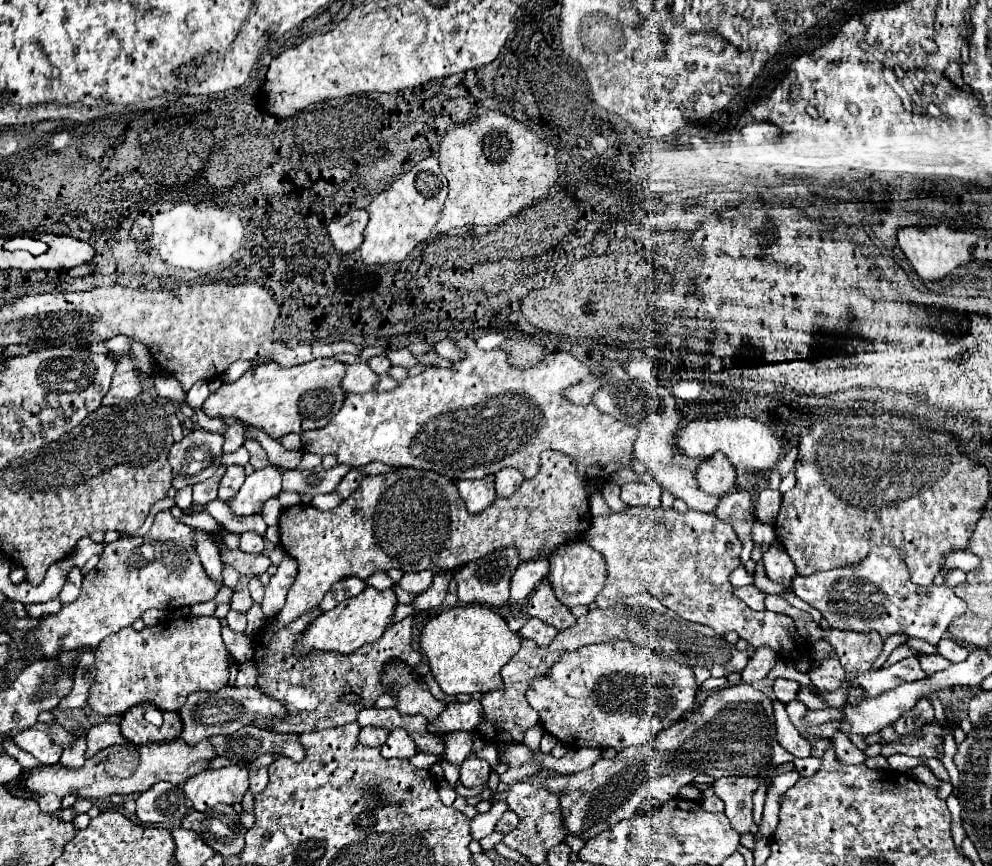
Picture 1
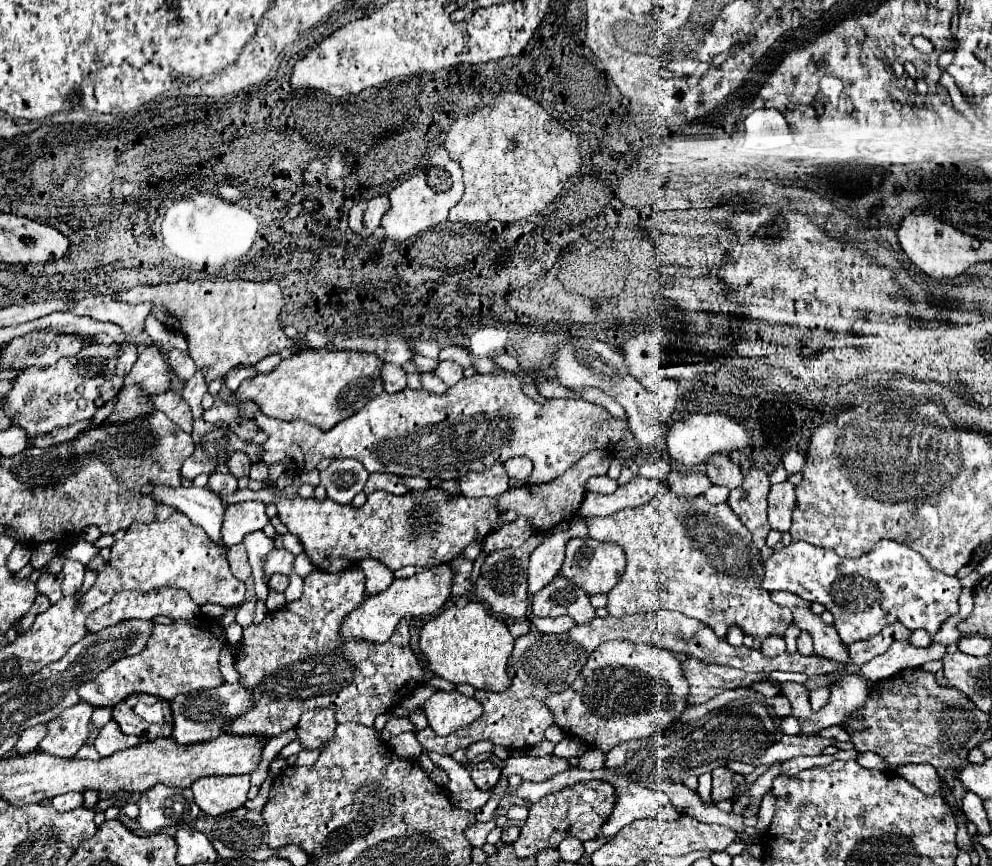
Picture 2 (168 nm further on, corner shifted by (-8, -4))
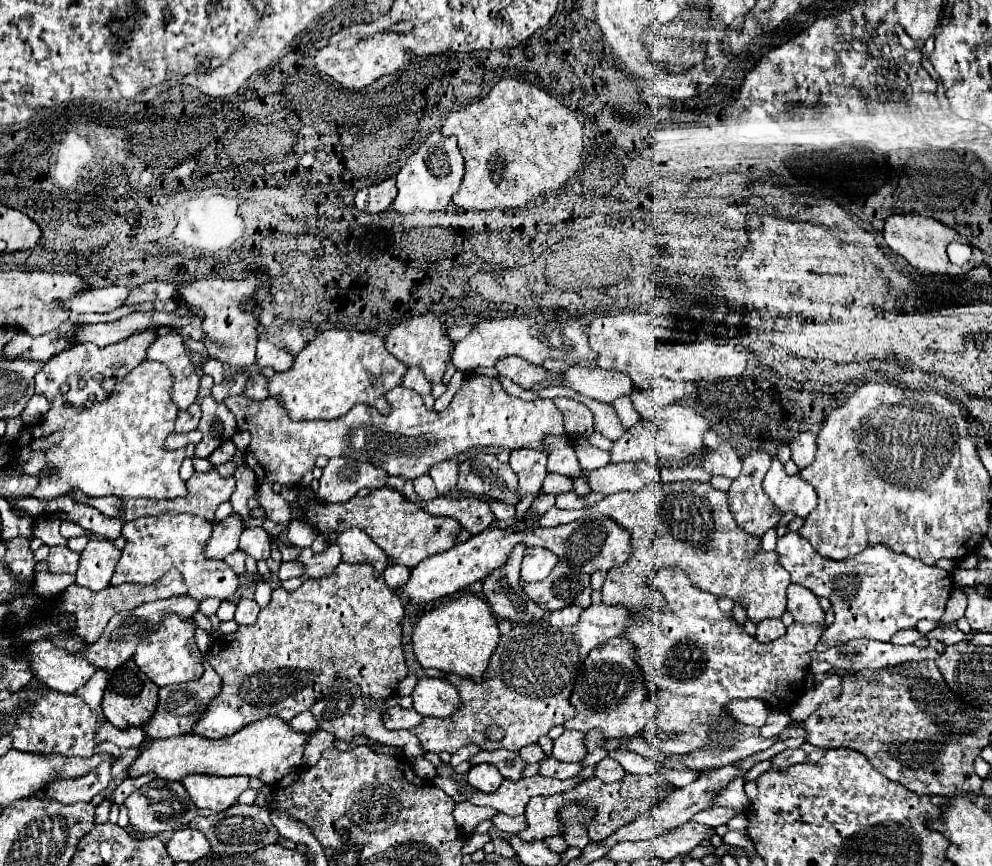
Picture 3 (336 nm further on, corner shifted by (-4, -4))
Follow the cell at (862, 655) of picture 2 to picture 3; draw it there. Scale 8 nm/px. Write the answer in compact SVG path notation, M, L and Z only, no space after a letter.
M909 630L909 632L897 632L897 636L893 636L893 644L913 644L915 640L919 640L923 638L923 634L921 632L917 632L917 630Z

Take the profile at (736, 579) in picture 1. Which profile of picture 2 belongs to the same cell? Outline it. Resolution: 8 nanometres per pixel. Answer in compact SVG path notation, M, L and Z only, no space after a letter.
M881 540L865 556L851 558L851 560L839 558L833 550L823 550L823 548L811 546L807 542L791 542L789 546L775 550L765 560L763 570L765 570L765 576L761 580L763 590L771 590L771 592L787 590L787 592L793 592L793 594L809 600L809 602L823 604L833 614L835 628L841 636L841 642L845 642L845 644L871 638L893 622L901 622L909 630L923 628L931 636L935 636L935 632L939 632L941 624L959 612L959 596L963 590L961 580L957 576L937 576L937 572L933 572L925 564L921 554L917 554L911 548L907 548L905 544L899 544L893 540Z

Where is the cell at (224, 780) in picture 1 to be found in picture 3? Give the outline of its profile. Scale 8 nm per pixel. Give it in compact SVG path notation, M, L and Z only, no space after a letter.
M189 774L181 780L197 808L209 808L221 812L237 802L247 788L249 778L215 778L207 774Z

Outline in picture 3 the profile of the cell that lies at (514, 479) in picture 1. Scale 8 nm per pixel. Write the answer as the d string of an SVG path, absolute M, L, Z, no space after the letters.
M533 448L513 450L509 464L519 476L519 494L523 498L541 490L541 484L547 474L547 454L545 452L539 452Z

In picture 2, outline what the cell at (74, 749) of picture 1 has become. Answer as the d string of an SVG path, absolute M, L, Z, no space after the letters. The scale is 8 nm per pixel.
M95 708L91 716L91 724L95 730L101 730L111 720L111 708Z

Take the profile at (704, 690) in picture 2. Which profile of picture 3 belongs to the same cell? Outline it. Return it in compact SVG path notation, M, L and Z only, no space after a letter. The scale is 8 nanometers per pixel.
M661 568L659 572L649 574L645 582L647 588L663 594L667 606L665 608L629 608L637 622L625 628L623 638L635 646L635 662L643 670L649 684L649 700L653 696L655 716L643 730L645 740L659 750L661 754L687 754L697 748L705 748L713 734L735 732L737 720L725 712L725 706L731 700L763 700L769 708L789 708L795 700L805 692L805 678L809 674L809 654L815 650L817 640L823 634L823 628L813 624L793 622L785 636L761 644L755 636L749 636L743 626L737 624L733 614L721 612L717 606L717 596L701 590L691 582L689 576L681 568Z

